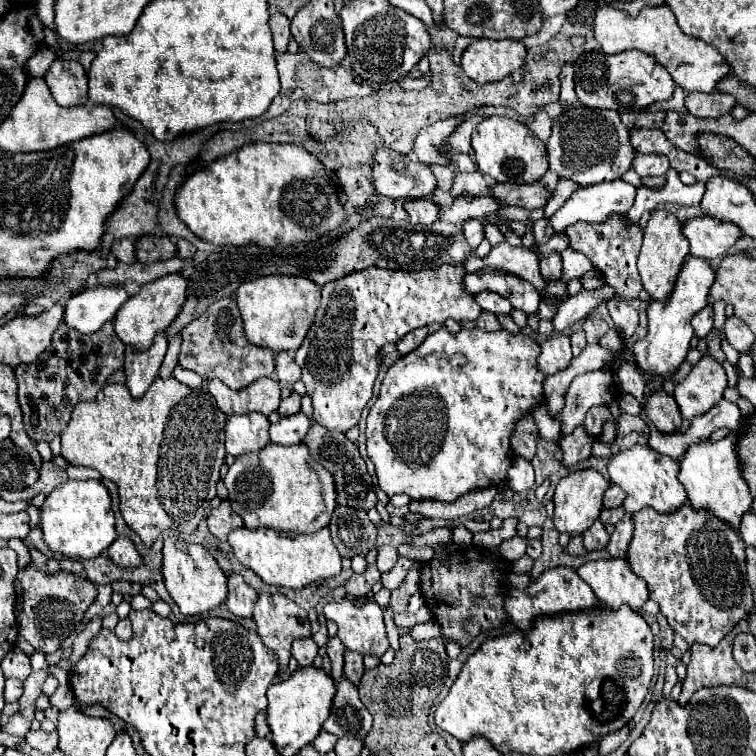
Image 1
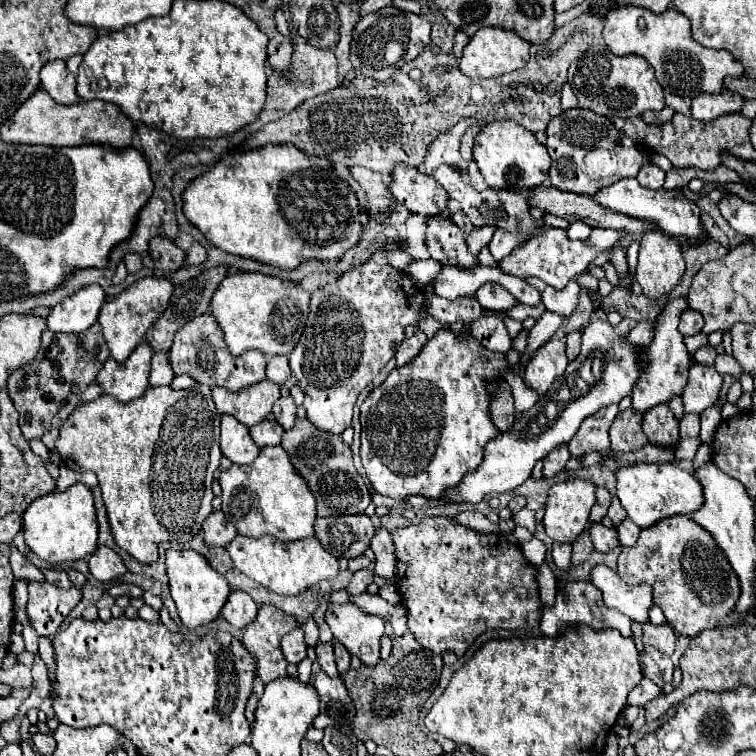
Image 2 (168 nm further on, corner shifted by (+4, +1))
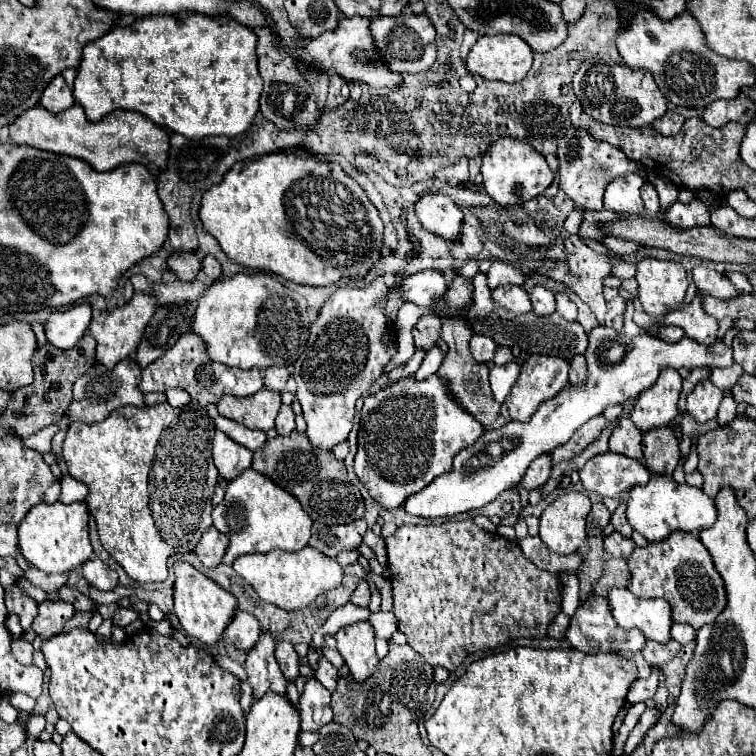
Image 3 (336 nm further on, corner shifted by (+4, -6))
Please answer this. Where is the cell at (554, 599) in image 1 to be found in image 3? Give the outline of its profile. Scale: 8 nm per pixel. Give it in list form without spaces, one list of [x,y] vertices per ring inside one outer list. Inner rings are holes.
[[[591,596],[581,606],[577,612],[571,616],[569,628],[565,632],[565,640],[587,654],[597,654],[597,652],[619,652],[619,654],[633,654],[639,652],[645,644],[645,636],[639,630],[623,630],[609,612],[609,604],[603,596]]]

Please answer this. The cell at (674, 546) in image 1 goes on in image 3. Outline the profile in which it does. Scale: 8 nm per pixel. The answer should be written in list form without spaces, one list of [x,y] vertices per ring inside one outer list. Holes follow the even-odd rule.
[[[675,530],[675,534],[669,534],[663,542],[649,542],[645,548],[635,548],[627,558],[627,566],[631,574],[627,590],[639,598],[665,598],[671,606],[673,622],[691,624],[699,630],[701,626],[715,622],[717,614],[727,606],[723,578],[715,570],[709,550],[695,534]]]

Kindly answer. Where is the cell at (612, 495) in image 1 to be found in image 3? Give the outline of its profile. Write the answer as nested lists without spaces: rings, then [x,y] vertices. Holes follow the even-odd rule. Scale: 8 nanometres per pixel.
[[[603,502],[593,504],[591,514],[589,514],[589,518],[587,518],[587,534],[589,534],[589,536],[601,534],[603,528],[609,524],[609,518],[611,518],[611,512],[607,510],[607,506],[605,506]]]

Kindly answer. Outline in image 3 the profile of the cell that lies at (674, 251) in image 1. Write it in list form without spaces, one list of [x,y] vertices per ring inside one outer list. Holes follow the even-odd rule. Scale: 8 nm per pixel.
[[[651,256],[637,262],[635,280],[639,282],[639,300],[643,310],[651,316],[663,316],[675,310],[683,302],[689,286],[683,264]]]

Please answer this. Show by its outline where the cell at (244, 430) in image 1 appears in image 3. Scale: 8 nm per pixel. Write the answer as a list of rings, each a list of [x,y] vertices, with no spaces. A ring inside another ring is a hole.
[[[215,432],[213,462],[225,480],[233,480],[243,470],[247,470],[251,466],[251,454],[253,454],[251,450],[239,446],[231,438],[227,438],[227,434]]]

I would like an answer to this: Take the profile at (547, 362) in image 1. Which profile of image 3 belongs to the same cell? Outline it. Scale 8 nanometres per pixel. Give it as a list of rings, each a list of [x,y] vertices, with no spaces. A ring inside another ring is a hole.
[[[531,354],[505,400],[511,418],[519,422],[529,420],[541,402],[553,398],[569,382],[567,374],[569,362],[565,358]]]

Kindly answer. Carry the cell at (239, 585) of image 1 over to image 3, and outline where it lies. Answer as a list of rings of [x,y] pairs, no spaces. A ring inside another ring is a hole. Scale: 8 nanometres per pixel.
[[[237,610],[235,612],[233,620],[229,622],[229,626],[225,630],[227,640],[231,640],[237,648],[241,648],[245,652],[255,646],[259,634],[261,634],[259,620],[253,614],[247,614],[243,610]]]

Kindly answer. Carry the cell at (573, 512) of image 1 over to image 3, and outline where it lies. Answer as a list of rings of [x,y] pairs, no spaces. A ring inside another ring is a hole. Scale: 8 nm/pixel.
[[[567,492],[555,498],[541,514],[539,536],[555,554],[577,552],[587,534],[585,520],[591,510],[591,500],[583,492]]]

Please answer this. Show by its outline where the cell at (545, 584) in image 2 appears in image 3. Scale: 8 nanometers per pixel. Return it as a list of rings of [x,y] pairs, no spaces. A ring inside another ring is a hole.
[[[560,612],[549,625],[548,636],[558,640],[564,639],[569,622],[570,617]]]

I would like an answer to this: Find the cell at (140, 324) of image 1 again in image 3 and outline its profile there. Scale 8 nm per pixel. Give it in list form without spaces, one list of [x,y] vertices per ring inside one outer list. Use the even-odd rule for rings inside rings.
[[[135,292],[133,298],[125,306],[115,308],[115,310],[103,310],[99,316],[95,316],[89,326],[89,332],[97,340],[97,362],[111,368],[111,366],[117,366],[123,358],[131,356],[135,352],[135,346],[139,346],[143,332],[145,332],[145,326],[149,324],[157,306],[159,304],[157,304],[155,294]]]

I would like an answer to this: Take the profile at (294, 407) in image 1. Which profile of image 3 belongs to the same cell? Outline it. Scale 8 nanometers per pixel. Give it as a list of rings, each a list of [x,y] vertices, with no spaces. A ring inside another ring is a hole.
[[[281,406],[279,414],[277,414],[277,422],[275,422],[277,434],[279,436],[287,436],[295,430],[295,414],[291,410],[291,406]]]

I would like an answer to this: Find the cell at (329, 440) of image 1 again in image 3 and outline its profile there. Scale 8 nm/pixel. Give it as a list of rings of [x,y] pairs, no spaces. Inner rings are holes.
[[[297,430],[289,436],[267,440],[263,448],[255,450],[253,468],[291,492],[313,520],[325,524],[349,524],[365,514],[363,496],[355,486],[351,486],[345,464],[339,462],[331,450],[319,450],[317,446],[311,446],[309,438]]]

